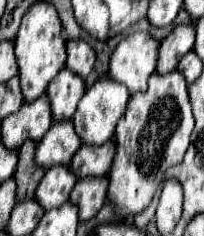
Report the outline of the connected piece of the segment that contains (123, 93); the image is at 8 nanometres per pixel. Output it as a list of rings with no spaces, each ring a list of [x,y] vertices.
[[[100,78],[84,94],[72,118],[76,132],[84,144],[98,146],[114,136],[120,116],[126,112],[128,90],[112,78]]]

